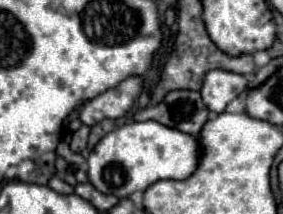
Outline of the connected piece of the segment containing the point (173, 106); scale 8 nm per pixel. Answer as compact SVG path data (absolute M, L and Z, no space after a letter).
M172 91L160 105L140 109L134 119L136 121L158 121L166 127L174 127L178 131L198 135L204 123L208 121L208 107L202 103L198 91Z

